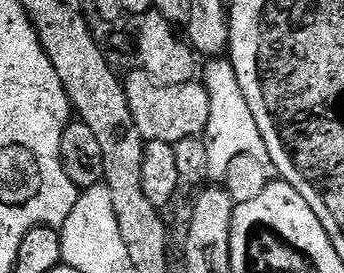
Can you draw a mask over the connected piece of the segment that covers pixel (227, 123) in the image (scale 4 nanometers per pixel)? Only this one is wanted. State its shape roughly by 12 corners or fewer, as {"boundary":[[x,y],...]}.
{"boundary":[[215,57],[209,93],[207,171],[222,181],[250,153],[276,170],[230,58]]}

